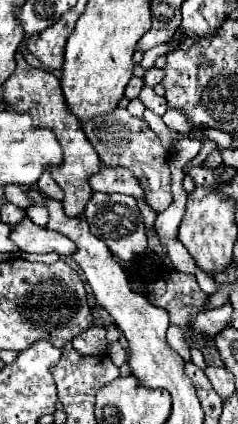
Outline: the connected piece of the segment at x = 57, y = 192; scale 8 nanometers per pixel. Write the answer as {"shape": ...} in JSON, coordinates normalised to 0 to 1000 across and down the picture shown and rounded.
{"shape":[[[176,408],[176,417],[160,422],[160,441],[168,441],[168,450],[176,455],[193,455],[202,465],[218,465],[218,469],[244,469],[244,474],[261,474],[261,446],[235,436],[235,427],[218,422],[218,413],[210,408]]]}

